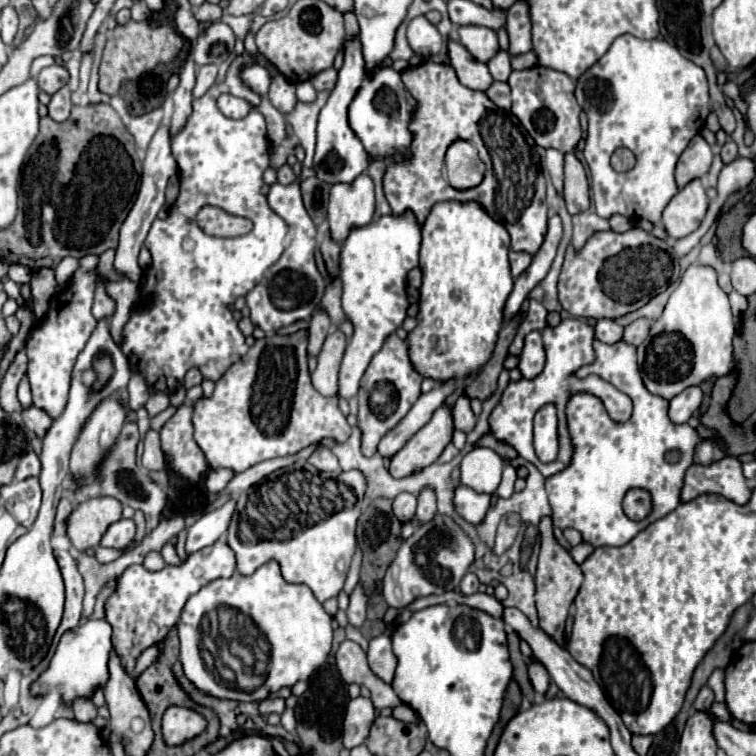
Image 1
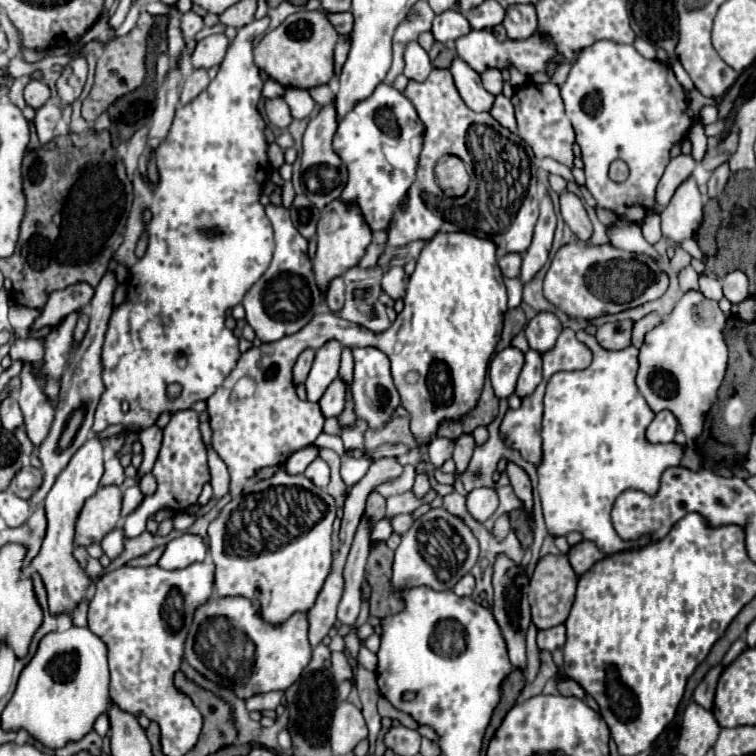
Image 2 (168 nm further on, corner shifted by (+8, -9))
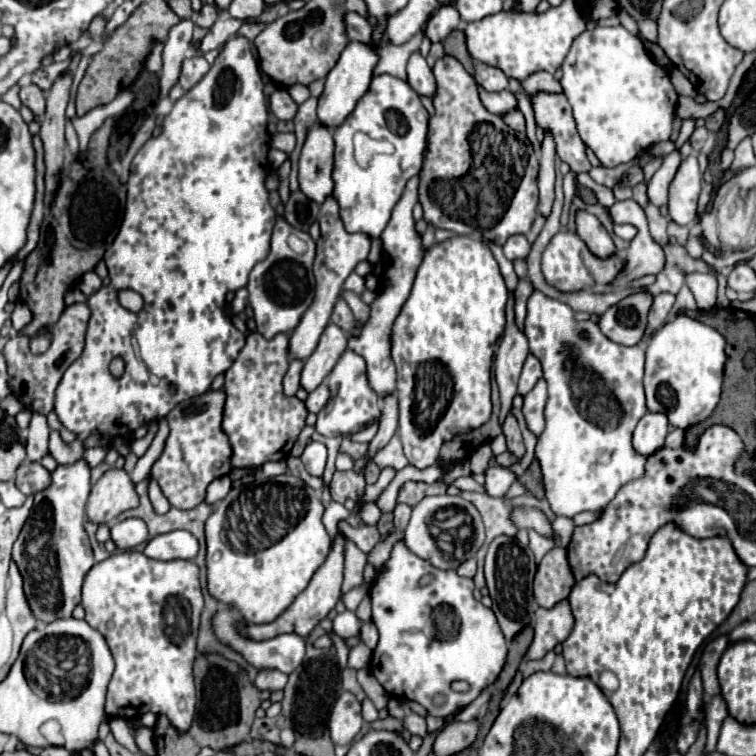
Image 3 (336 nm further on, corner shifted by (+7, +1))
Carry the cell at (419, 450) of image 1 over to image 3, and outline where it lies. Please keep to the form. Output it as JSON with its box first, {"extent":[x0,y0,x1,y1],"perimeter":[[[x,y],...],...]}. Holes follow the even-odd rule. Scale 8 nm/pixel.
{"extent":[244,532,346,640],"perimeter":[[[338,532],[336,538],[334,538],[334,542],[332,542],[332,550],[330,550],[328,558],[316,570],[316,574],[312,576],[308,588],[292,602],[292,606],[284,614],[280,614],[274,622],[268,622],[268,624],[248,624],[248,628],[244,630],[244,634],[250,636],[250,638],[254,638],[254,640],[266,640],[266,638],[274,638],[274,636],[286,634],[286,632],[296,632],[298,636],[306,638],[320,624],[320,620],[324,620],[328,616],[328,612],[340,600],[342,578],[344,578],[344,548],[346,548],[346,538],[344,538],[344,534]]]}

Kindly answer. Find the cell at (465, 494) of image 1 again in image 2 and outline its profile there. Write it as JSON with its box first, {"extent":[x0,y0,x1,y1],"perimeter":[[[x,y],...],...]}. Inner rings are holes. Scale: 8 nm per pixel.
{"extent":[467,486,499,522],"perimeter":[[[487,486],[477,488],[477,490],[471,490],[467,496],[467,508],[475,520],[485,522],[497,510],[497,506],[499,506],[499,500],[497,500],[495,488],[487,488]]]}

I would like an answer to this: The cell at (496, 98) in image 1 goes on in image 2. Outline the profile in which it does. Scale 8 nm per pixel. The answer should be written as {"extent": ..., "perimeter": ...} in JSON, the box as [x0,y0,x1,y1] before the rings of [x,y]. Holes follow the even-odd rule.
{"extent":[491,94,517,132],"perimeter":[[[503,94],[495,98],[495,104],[491,108],[491,116],[507,130],[517,132],[517,122],[515,122],[515,112],[513,112],[513,104],[511,100],[507,100]]]}

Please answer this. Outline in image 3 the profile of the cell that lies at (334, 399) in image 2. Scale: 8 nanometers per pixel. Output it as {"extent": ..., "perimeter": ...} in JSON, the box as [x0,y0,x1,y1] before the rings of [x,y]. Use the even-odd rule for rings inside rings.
{"extent":[306,382,330,412],"perimeter":[[[322,382],[314,392],[310,392],[308,400],[306,400],[306,408],[310,412],[318,412],[326,406],[326,402],[330,400],[330,388],[326,386],[326,382]]]}

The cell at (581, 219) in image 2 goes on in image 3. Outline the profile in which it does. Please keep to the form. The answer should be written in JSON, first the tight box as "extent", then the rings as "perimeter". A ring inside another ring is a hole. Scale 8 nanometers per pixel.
{"extent":[576,210,616,258],"perimeter":[[[578,210],[576,224],[578,224],[578,236],[586,242],[590,252],[596,254],[598,258],[606,258],[616,250],[610,234],[606,232],[606,228],[600,224],[600,220],[594,214],[588,214],[586,210]]]}

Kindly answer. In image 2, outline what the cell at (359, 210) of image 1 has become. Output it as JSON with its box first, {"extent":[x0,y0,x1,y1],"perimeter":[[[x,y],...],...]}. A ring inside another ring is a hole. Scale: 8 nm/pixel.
{"extent":[313,198,373,296],"perimeter":[[[339,198],[323,208],[321,220],[317,224],[317,254],[313,258],[315,282],[321,290],[321,296],[325,296],[333,278],[343,276],[349,268],[359,264],[359,260],[365,256],[365,250],[371,244],[371,240],[373,240],[371,230],[363,222],[363,216],[361,216],[359,208],[347,206]]]}

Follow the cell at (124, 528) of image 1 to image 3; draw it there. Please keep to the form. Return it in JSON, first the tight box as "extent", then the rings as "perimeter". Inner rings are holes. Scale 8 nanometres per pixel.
{"extent":[110,518,148,550],"perimeter":[[[128,518],[110,526],[110,538],[118,550],[132,550],[148,540],[148,530],[140,518]]]}

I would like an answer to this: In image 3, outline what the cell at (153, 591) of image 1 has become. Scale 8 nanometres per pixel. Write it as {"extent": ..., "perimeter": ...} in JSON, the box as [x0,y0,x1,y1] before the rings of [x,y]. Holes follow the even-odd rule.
{"extent":[84,552,204,734],"perimeter":[[[120,552],[90,568],[84,580],[84,610],[86,622],[96,628],[108,642],[116,660],[114,676],[108,684],[106,716],[138,720],[144,712],[164,714],[184,734],[190,730],[196,712],[196,692],[192,662],[196,658],[196,634],[200,626],[200,614],[204,608],[204,596],[200,588],[200,568],[194,560],[152,560],[142,552]]]}

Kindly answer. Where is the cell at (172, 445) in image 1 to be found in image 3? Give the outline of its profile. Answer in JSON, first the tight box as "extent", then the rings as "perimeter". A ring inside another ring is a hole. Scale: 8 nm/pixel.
{"extent":[152,390,230,508],"perimeter":[[[208,390],[202,396],[180,402],[168,416],[170,434],[164,452],[152,466],[152,478],[158,480],[162,494],[176,508],[196,508],[204,502],[206,488],[214,478],[226,476],[230,468],[230,444],[220,428],[224,408],[224,392]]]}

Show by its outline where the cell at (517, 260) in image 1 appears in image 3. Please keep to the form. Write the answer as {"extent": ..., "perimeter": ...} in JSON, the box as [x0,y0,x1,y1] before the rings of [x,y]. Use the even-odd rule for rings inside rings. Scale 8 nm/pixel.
{"extent":[504,236,530,260],"perimeter":[[[510,236],[504,244],[504,256],[508,260],[518,260],[518,258],[526,258],[526,254],[530,252],[530,244],[526,240],[526,236]]]}

